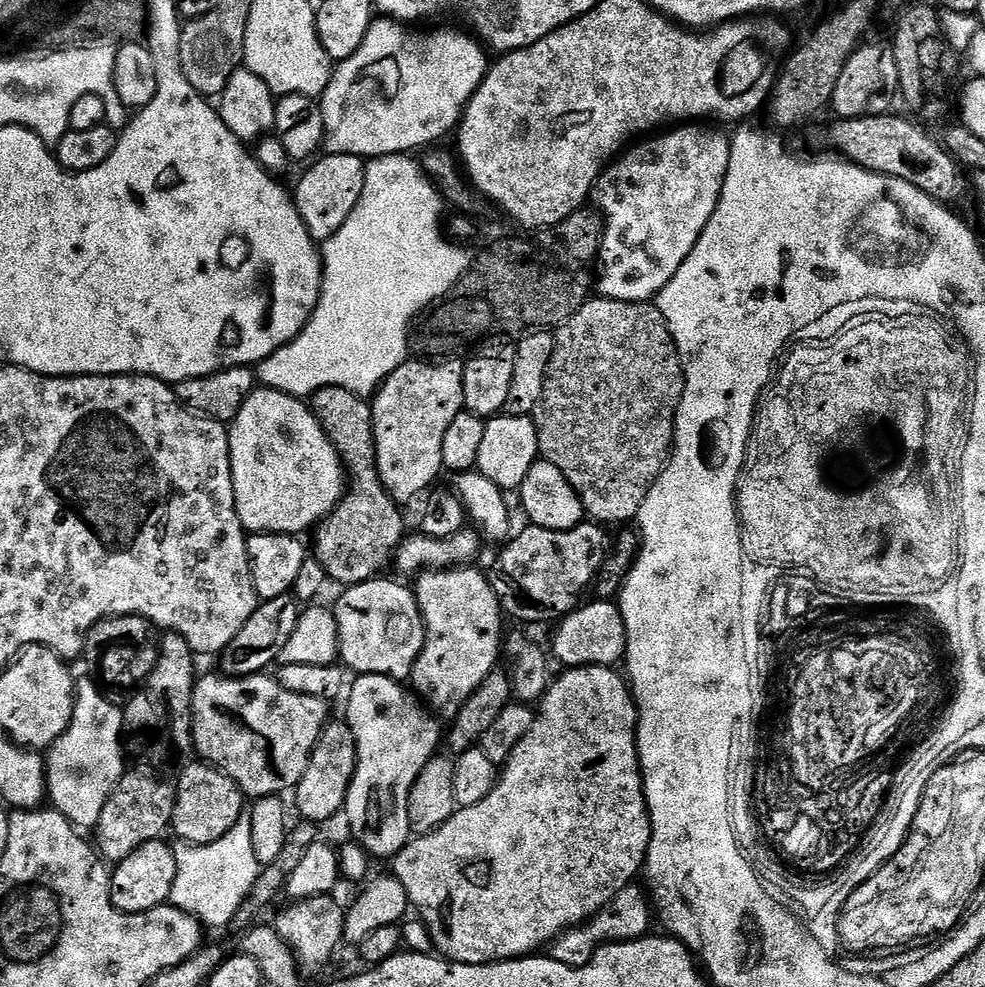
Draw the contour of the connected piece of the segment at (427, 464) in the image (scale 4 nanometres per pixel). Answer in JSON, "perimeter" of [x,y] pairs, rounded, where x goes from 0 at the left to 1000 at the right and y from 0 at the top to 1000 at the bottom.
{"perimeter":[[[415,363],[403,371],[390,384],[390,388],[386,390],[377,406],[384,480],[388,484],[390,495],[407,513],[413,512],[413,507],[420,506],[425,498],[434,499],[444,489],[442,486],[446,484],[447,478],[452,477],[449,448],[453,444],[453,436],[457,436],[457,428],[461,428],[461,424],[465,424],[465,419],[473,413],[470,364],[451,363],[446,367],[440,367],[435,363],[422,364],[426,365]]]}

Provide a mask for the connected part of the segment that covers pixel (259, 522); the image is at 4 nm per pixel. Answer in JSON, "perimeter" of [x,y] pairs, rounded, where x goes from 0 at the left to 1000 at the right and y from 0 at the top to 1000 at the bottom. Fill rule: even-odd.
{"perimeter":[[[261,392],[231,432],[238,505],[253,540],[309,541],[334,523],[351,497],[351,475],[321,418],[306,402]]]}

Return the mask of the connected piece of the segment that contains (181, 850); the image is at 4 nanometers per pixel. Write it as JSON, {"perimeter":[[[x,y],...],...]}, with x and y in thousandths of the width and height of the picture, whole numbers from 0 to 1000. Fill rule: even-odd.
{"perimeter":[[[245,826],[244,832],[228,847],[212,855],[183,853],[178,856],[179,889],[173,909],[179,919],[193,925],[204,937],[230,941],[263,890],[265,875],[259,868],[255,848],[255,829]]]}

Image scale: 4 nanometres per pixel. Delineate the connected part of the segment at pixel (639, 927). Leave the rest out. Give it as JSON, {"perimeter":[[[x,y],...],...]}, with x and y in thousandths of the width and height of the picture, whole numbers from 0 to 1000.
{"perimeter":[[[646,894],[637,896],[614,920],[607,922],[593,935],[570,944],[558,956],[560,972],[586,981],[598,977],[603,966],[618,954],[647,952],[650,948],[659,947],[658,935],[662,928],[658,925],[658,912],[648,897]]]}

